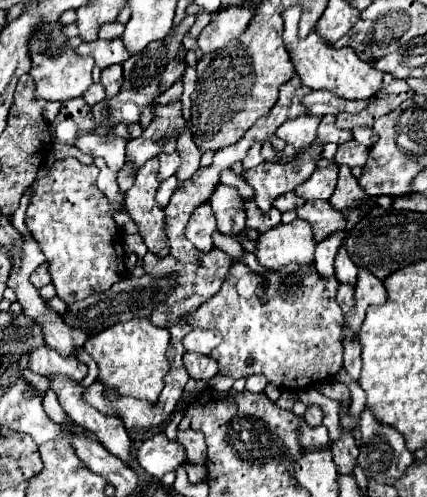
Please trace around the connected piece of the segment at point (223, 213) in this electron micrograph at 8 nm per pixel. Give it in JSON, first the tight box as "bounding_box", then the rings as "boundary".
{"bounding_box":[210,184,246,234],"boundary":[[[218,184],[210,204],[214,206],[214,214],[218,220],[218,230],[222,234],[238,234],[244,230],[246,224],[246,212],[244,212],[244,200],[240,198],[238,190],[226,184]]]}

